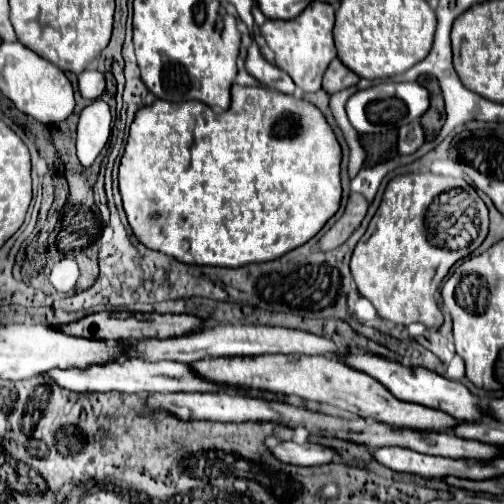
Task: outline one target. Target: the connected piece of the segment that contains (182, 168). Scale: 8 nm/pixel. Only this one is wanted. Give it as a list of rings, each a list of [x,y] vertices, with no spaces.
[[[232,86],[232,102],[230,108],[216,114],[210,106],[204,102],[166,102],[166,100],[154,100],[154,104],[144,106],[136,112],[134,122],[130,124],[128,142],[120,160],[118,170],[118,184],[120,184],[120,196],[124,204],[126,218],[132,226],[134,236],[150,250],[158,250],[166,256],[172,256],[184,264],[198,264],[198,266],[226,266],[226,268],[240,268],[244,264],[252,262],[268,262],[276,260],[282,254],[302,246],[308,242],[314,234],[320,232],[320,228],[336,214],[340,208],[340,160],[342,150],[340,144],[328,126],[324,114],[312,106],[310,102],[302,98],[294,98],[288,94],[280,94],[276,90],[264,88],[264,86]]]

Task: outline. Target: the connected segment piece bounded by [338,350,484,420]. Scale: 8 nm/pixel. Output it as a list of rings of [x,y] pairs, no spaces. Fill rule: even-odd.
[[[348,350],[348,354],[340,354],[338,358],[340,362],[344,362],[346,366],[352,366],[354,370],[360,370],[364,374],[370,374],[372,378],[376,378],[382,386],[386,386],[392,394],[396,394],[396,398],[404,398],[406,402],[416,402],[428,408],[436,408],[442,410],[446,414],[450,414],[456,420],[480,420],[484,418],[484,410],[478,406],[478,400],[468,392],[468,388],[460,382],[448,380],[428,368],[422,366],[412,366],[406,368],[400,362],[376,356],[376,354],[362,354],[358,350]]]

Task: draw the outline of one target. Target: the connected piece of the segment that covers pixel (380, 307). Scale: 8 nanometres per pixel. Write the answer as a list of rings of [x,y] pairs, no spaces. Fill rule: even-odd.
[[[432,172],[396,176],[388,182],[378,212],[374,214],[364,238],[352,252],[350,270],[356,280],[358,292],[374,304],[380,318],[400,326],[420,322],[428,328],[438,328],[442,324],[442,312],[434,300],[438,284],[458,260],[472,254],[482,244],[486,234],[488,208],[466,180],[452,180],[446,176],[436,176]]]

